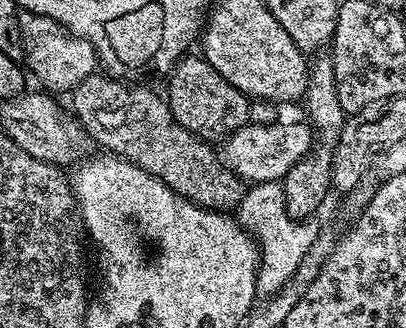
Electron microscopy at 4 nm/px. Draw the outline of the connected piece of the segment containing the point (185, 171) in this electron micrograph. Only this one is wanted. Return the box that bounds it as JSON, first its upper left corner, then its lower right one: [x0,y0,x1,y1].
[71,74,247,210]

